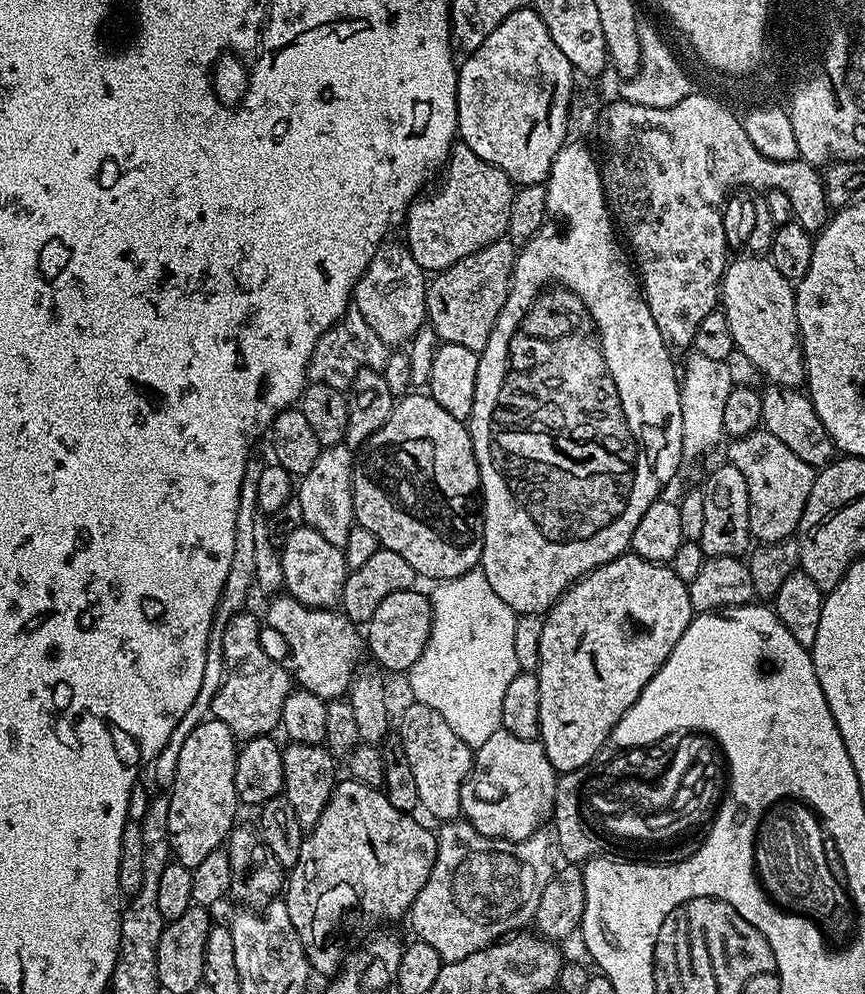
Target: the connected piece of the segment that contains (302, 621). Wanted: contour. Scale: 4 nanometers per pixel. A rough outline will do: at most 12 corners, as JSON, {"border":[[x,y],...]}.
{"border":[[287,594],[268,604],[290,672],[325,702],[351,689],[362,632]]}

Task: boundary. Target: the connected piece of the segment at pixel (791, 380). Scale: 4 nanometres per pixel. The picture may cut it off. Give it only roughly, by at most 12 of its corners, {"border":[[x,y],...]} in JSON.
{"border":[[763,255],[725,267],[735,349],[768,384],[806,377],[793,281]]}

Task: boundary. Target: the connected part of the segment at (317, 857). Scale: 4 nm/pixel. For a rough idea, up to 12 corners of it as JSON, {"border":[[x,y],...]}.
{"border":[[337,783],[282,896],[313,973],[409,915],[437,833]]}

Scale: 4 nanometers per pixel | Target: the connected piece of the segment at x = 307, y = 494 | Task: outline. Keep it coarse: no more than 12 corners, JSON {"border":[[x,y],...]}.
{"border":[[321,448],[294,498],[304,524],[343,546],[356,515],[353,449]]}

